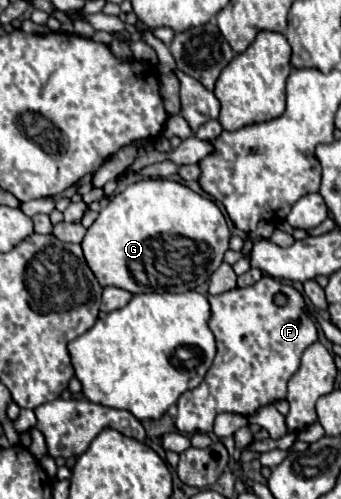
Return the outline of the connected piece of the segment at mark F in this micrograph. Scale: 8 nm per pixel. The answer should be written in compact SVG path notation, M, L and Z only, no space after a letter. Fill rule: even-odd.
M262 276L252 286L232 288L218 296L208 294L208 302L212 310L208 326L216 336L218 352L204 380L178 398L176 428L182 434L212 432L218 412L252 416L262 406L284 400L286 382L300 368L302 352L318 340L302 294L272 276ZM278 292L288 298L284 306L274 302Z

